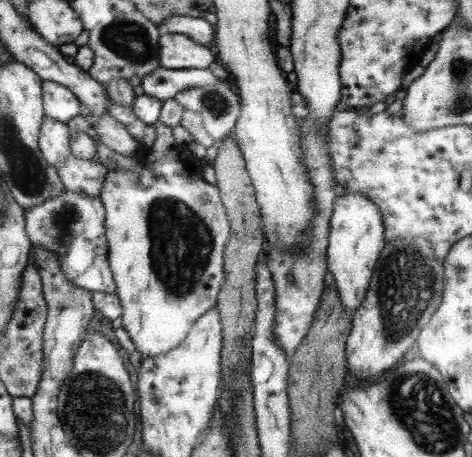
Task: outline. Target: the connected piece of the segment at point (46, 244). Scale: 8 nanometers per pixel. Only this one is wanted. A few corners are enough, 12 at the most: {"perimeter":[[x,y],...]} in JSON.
{"perimeter":[[100,196],[25,209],[28,240],[66,280],[116,295]]}

